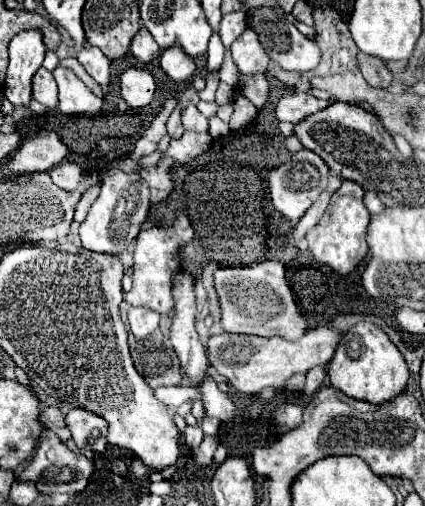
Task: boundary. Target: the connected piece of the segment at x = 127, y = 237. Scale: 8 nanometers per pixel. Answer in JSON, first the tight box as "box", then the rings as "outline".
{"box":[80,168,150,256],"outline":[[[108,168],[102,176],[102,192],[96,202],[90,206],[86,220],[80,224],[82,246],[90,252],[122,256],[126,248],[134,242],[140,232],[142,222],[146,220],[150,206],[148,184],[136,172],[124,172],[120,168]]]}

